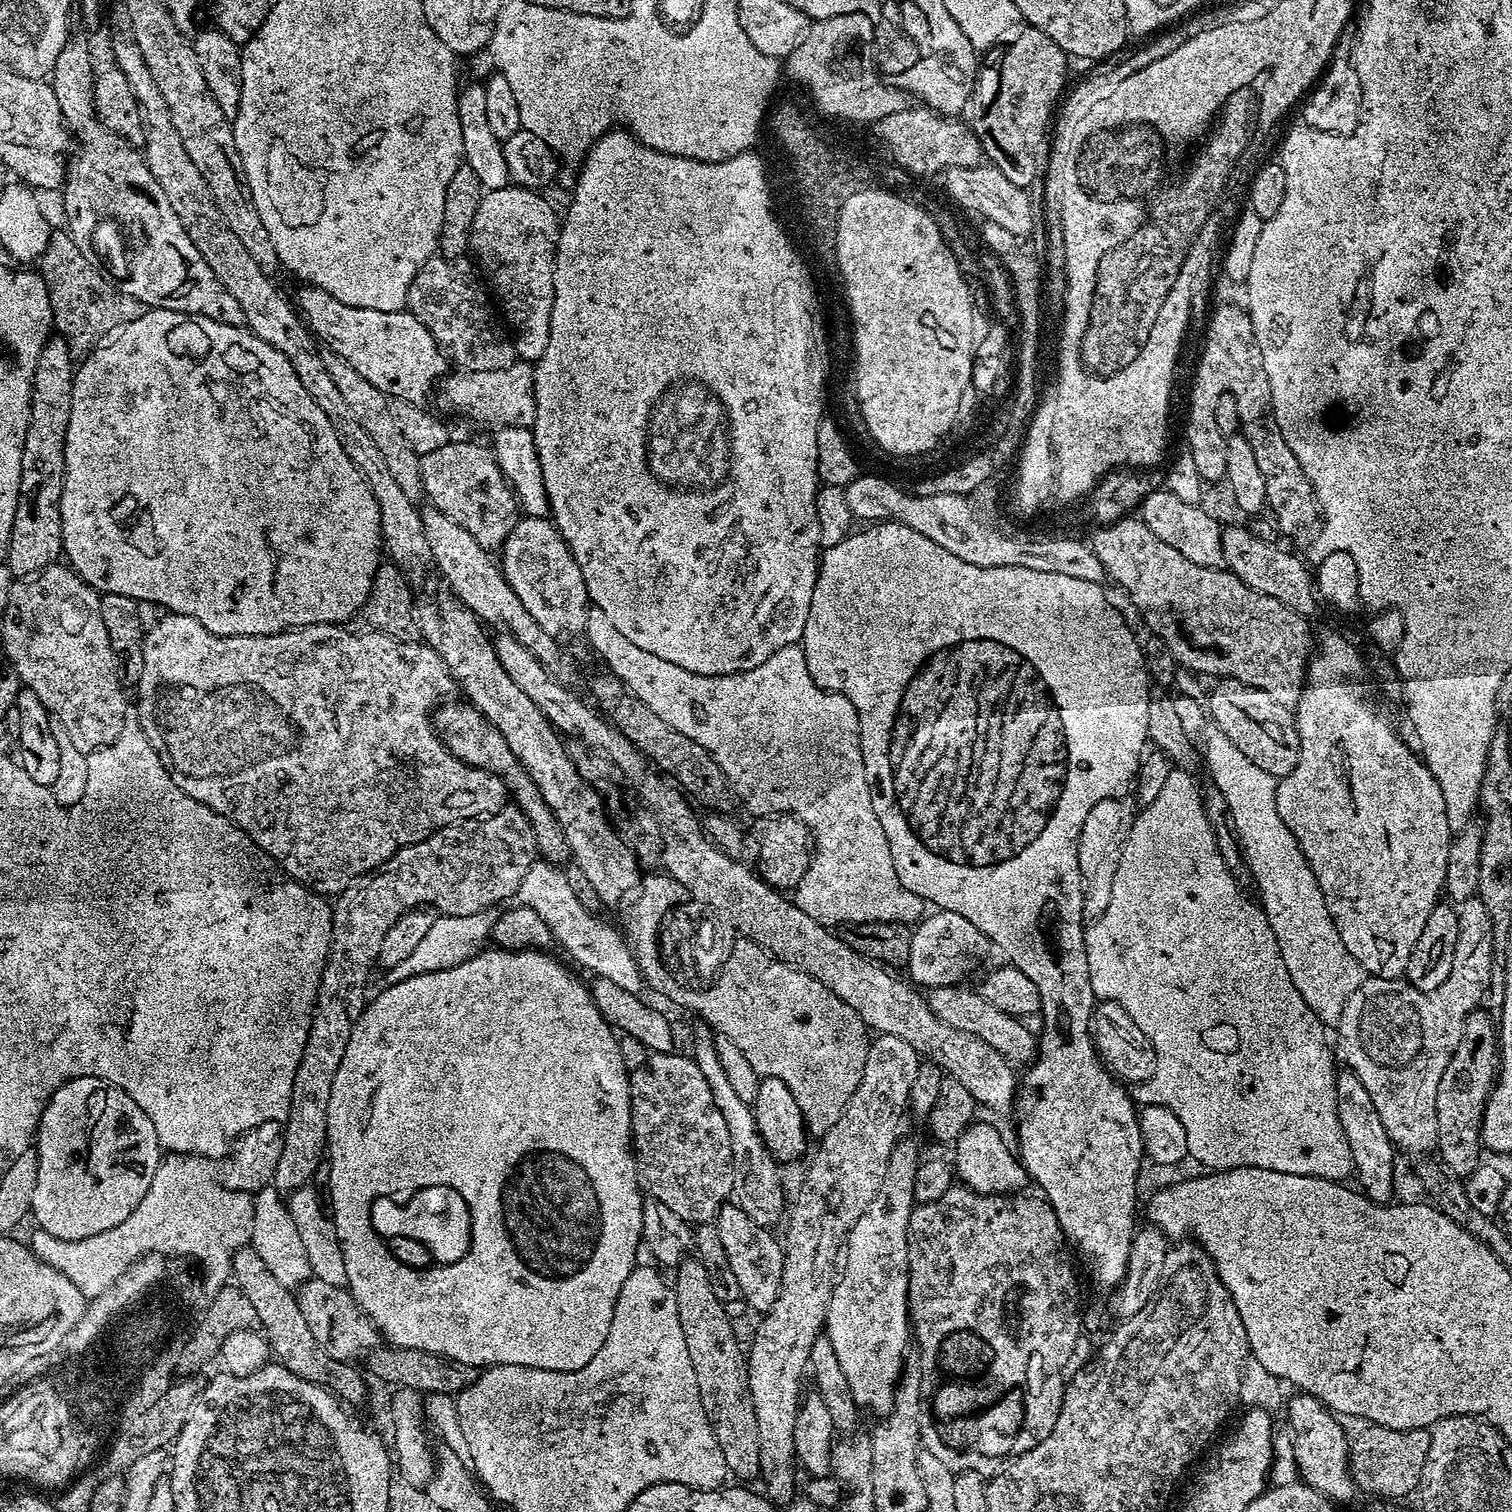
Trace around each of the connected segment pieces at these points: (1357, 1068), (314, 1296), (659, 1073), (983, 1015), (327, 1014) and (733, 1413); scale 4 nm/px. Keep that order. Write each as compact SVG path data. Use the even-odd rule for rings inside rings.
M1480 898L1467 900L1459 913L1458 950L1454 954L1454 970L1450 970L1450 978L1446 978L1438 990L1429 992L1418 990L1404 978L1387 980L1374 976L1365 979L1364 984L1358 986L1354 994L1350 994L1350 1002L1346 1002L1346 1010L1342 1010L1340 1015L1340 1037L1334 1040L1334 1048L1343 1067L1360 1078L1362 1086L1366 1086L1366 1091L1370 1093L1374 1110L1378 1110L1378 1118L1382 1118L1382 1126L1386 1126L1386 1134L1392 1139L1393 1145L1400 1150L1405 1148L1408 1152L1419 1146L1420 1140L1416 1136L1428 1135L1428 1140L1432 1142L1438 1138L1437 1111L1433 1107L1437 1101L1438 1084L1451 1056L1463 1040L1467 1016L1485 1003L1492 981L1492 965L1498 960L1487 903ZM1416 1100L1426 1100L1432 1105L1427 1109L1425 1120L1416 1116Z
M309 1278L299 1285L298 1299L302 1318L306 1318L306 1326L310 1334L314 1334L314 1342L318 1342L332 1360L356 1362L360 1355L361 1359L373 1348L381 1347L382 1337L376 1331L376 1324L356 1305L356 1299L347 1288Z
M679 1051L666 1053L653 1052L645 1055L646 1058L637 1068L631 1069L628 1081L630 1082L630 1110L632 1111L632 1151L636 1158L636 1177L640 1179L640 1187L651 1199L662 1206L670 1206L678 1218L682 1218L690 1226L699 1226L715 1221L718 1210L732 1194L732 1155L730 1154L730 1130L718 1106L714 1106L714 1094L710 1094L710 1085L706 1078L702 1078L702 1070L698 1070L696 1061L691 1055L679 1056Z
M951 984L931 989L926 996L930 1010L934 1010L944 1022L954 1026L954 1030L966 1030L966 1034L982 1038L982 1042L994 1046L994 1050L998 1050L998 1054L1002 1054L1013 1065L1024 1066L1035 1060L1038 1040L1034 1032L1032 1036L1031 1030L1024 1025L1027 1023L1019 1016L1011 1016L998 1010L998 1006L990 1006L990 1002L986 1002L975 987L964 987Z
M506 806L474 820L448 824L425 840L408 844L374 872L358 877L332 904L332 941L322 970L312 1028L298 1074L294 1074L294 1090L290 1098L288 1119L284 1124L282 1158L274 1170L272 1184L282 1194L305 1187L316 1171L321 1171L326 1156L326 1114L330 1106L330 1086L334 1074L344 1061L346 1042L354 1027L352 1011L366 1004L364 987L372 967L377 967L382 938L386 930L412 908L427 906L441 916L465 916L495 909L495 904L512 900L526 870L538 859L534 826L517 806Z
M685 1258L676 1265L674 1269L674 1291L676 1294L676 1301L678 1302L678 1314L680 1315L680 1321L682 1322L682 1334L686 1338L686 1346L690 1350L690 1362L694 1362L694 1378L698 1378L698 1394L700 1395L700 1401L704 1407L704 1413L706 1418L711 1422L713 1430L716 1431L716 1441L718 1446L722 1450L722 1458L726 1458L726 1466L728 1467L729 1473L733 1477L737 1476L737 1481L748 1482L744 1480L756 1480L760 1474L760 1459L758 1458L758 1422L754 1418L754 1406L752 1405L752 1397L748 1394L748 1366L746 1363L745 1353L740 1352L740 1348L736 1345L736 1332L732 1329L732 1324L728 1321L726 1313L726 1305L723 1304L718 1298L714 1298L714 1289L710 1287L710 1274L706 1274L706 1266L702 1266L702 1262L695 1258Z

